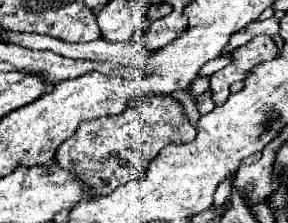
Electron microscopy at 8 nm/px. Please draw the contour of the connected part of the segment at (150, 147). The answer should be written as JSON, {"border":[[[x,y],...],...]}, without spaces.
{"border":[[[148,95],[144,99],[138,99],[136,103],[130,103],[128,111],[122,111],[120,115],[99,117],[80,123],[76,129],[76,135],[66,139],[58,147],[58,151],[54,155],[54,163],[64,167],[66,171],[76,171],[76,175],[80,175],[80,179],[84,179],[84,183],[88,183],[88,187],[92,185],[92,191],[96,191],[96,195],[92,195],[92,199],[96,199],[96,197],[110,193],[112,189],[116,189],[120,185],[126,185],[128,181],[146,177],[146,169],[148,169],[150,161],[160,153],[162,147],[166,147],[170,143],[188,143],[194,137],[196,137],[196,129],[188,123],[188,119],[182,115],[182,107],[176,107],[176,101],[172,97]]]}

